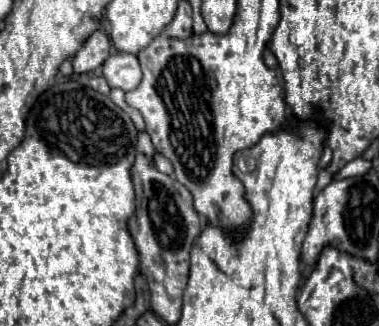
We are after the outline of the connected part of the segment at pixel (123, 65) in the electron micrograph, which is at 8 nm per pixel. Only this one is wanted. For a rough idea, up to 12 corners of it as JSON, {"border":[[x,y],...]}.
{"border":[[117,52],[103,64],[111,88],[129,92],[141,82],[135,54]]}

